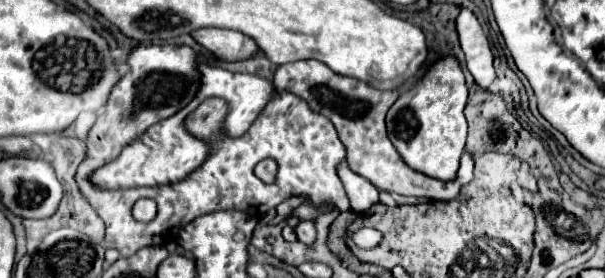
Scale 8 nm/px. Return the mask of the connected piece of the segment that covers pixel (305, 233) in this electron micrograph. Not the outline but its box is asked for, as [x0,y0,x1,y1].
[301,220,316,247]

